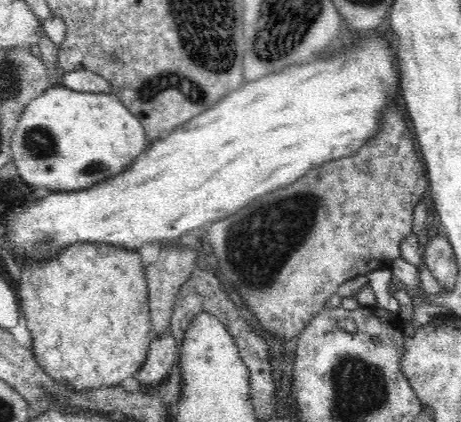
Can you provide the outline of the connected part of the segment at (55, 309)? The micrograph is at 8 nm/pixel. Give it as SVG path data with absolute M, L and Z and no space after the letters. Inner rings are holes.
M77 242L47 264L23 266L18 303L32 336L32 353L38 365L59 386L75 392L132 384L135 374L147 360L153 335L148 294L146 270L139 251L102 242Z

